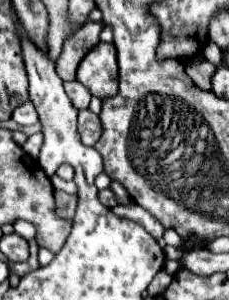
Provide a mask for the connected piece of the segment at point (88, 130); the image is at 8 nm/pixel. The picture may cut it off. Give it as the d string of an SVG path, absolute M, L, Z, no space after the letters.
M89 109L81 111L81 117L79 117L79 133L81 133L81 139L85 141L85 145L95 145L95 141L101 135L99 117L95 113L91 113Z

